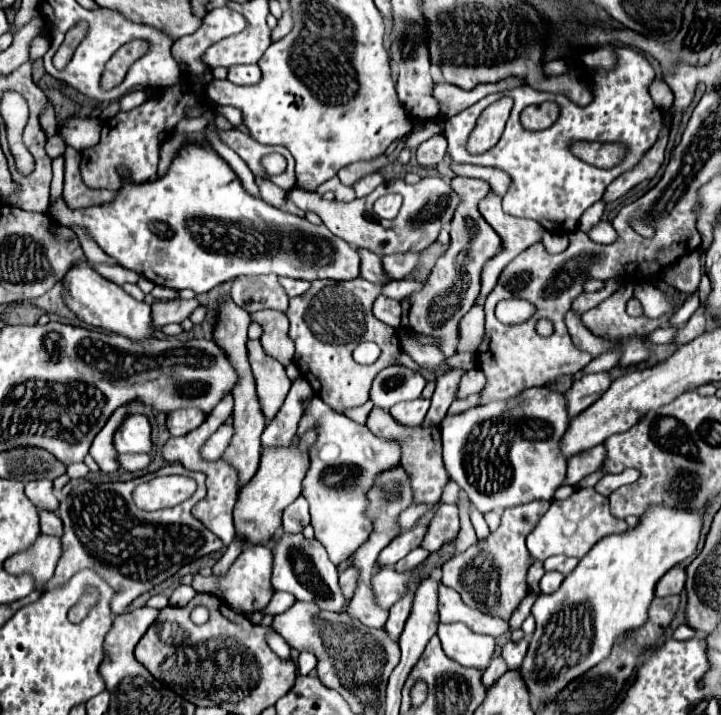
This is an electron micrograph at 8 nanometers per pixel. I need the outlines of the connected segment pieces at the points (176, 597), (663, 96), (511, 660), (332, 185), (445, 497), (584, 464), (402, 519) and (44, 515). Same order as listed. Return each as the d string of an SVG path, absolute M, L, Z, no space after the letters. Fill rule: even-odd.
M180 585L174 589L172 597L170 597L170 605L174 607L184 607L192 597L196 595L196 591L190 587L190 585Z
M654 79L654 83L652 83L652 87L650 87L650 95L652 95L652 101L656 107L664 111L670 109L673 104L673 93L670 87L664 83L663 79Z
M524 637L522 641L514 643L514 641L508 641L502 649L502 659L506 661L508 669L520 669L522 665L522 659L526 655L526 649L528 649L528 639Z
M338 176L332 177L332 179L328 179L326 183L322 183L320 187L318 187L318 193L322 195L322 193L326 193L332 191L337 198L340 198L340 201L350 202L356 199L355 191L352 187L343 185Z
M448 483L444 487L444 493L442 493L442 501L440 503L458 503L460 501L460 487L456 483Z
M604 445L592 447L590 451L584 451L582 455L574 455L568 461L568 475L566 475L564 485L576 485L586 475L594 473L596 469L602 469L604 461L606 461L606 447Z
M410 505L406 511L402 511L400 513L400 517L396 519L396 525L400 527L400 531L406 531L406 529L410 529L426 511L430 511L430 507L422 507L422 505Z
M38 511L40 515L40 529L42 533L48 533L48 535L56 535L60 537L62 535L62 521L56 513L52 511Z

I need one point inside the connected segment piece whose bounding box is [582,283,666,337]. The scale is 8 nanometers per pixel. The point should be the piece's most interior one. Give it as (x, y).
(609, 319)

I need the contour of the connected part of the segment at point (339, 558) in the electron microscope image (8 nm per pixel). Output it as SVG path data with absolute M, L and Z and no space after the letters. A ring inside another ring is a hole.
M314 397L304 411L298 435L312 427L318 431L318 441L310 447L310 471L302 481L302 497L310 503L316 539L328 551L330 561L338 565L370 537L374 523L366 515L366 493L374 487L380 471L390 471L400 463L400 447L398 443L376 437L368 427L326 407L318 397Z

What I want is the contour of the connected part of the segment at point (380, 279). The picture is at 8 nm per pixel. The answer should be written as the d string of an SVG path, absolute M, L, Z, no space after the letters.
M358 249L360 257L362 257L362 267L360 267L360 277L364 277L370 283L390 283L392 279L386 275L384 267L382 267L382 259L378 255L374 255L368 249Z

